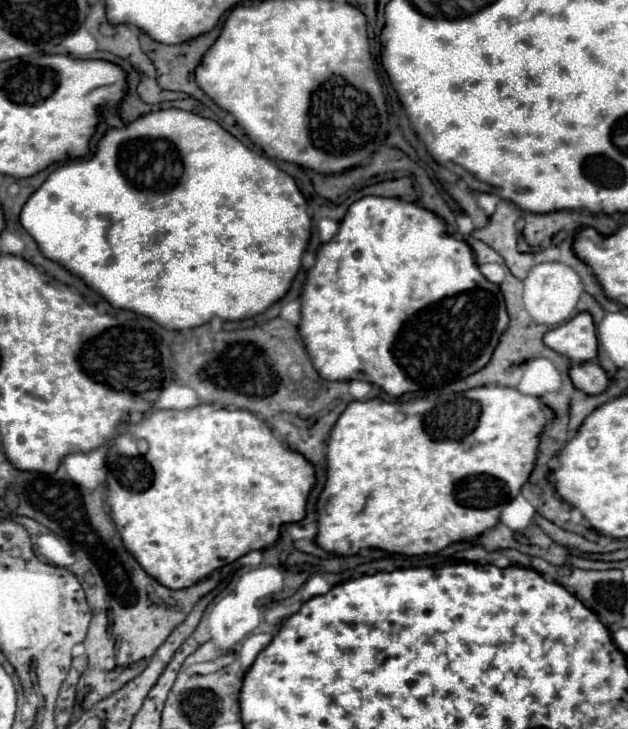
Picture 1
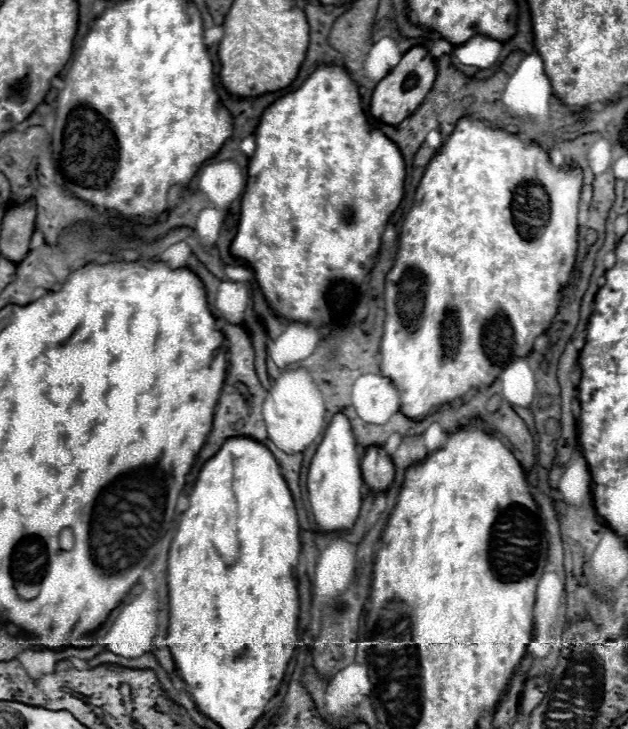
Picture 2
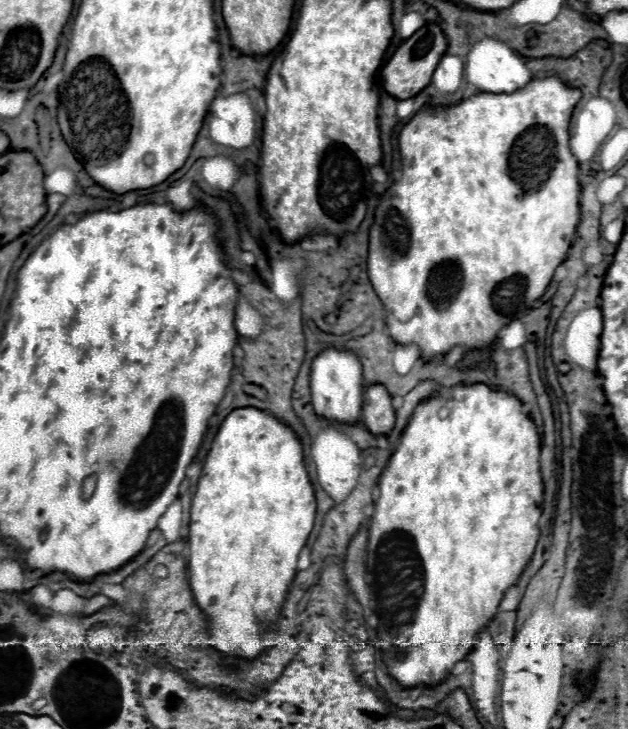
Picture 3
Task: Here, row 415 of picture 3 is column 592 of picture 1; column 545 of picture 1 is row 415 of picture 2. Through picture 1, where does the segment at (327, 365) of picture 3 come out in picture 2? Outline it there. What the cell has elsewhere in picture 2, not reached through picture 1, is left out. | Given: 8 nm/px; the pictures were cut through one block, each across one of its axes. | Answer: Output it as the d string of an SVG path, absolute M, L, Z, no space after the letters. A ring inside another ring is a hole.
M336 414L328 428L324 430L322 442L308 468L308 498L316 524L322 532L346 532L354 528L362 506L362 472L360 472L360 452L352 434L352 426L344 414Z

